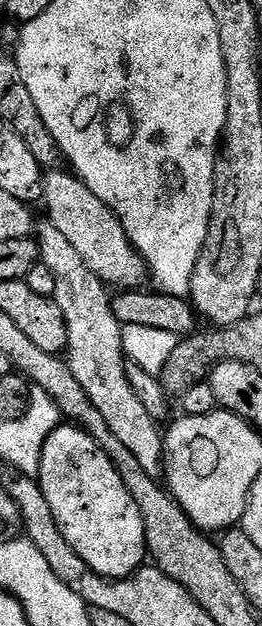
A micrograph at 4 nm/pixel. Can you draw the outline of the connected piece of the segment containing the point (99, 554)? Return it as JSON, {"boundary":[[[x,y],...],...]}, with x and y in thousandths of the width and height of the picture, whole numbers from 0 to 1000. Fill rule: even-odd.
{"boundary":[[[237,676],[176,703],[160,717],[160,730],[134,749],[156,772],[164,791],[179,791],[179,804],[195,808],[195,823],[210,823],[210,835],[225,835],[225,848],[256,867],[385,922],[492,922],[542,907],[561,896],[561,879],[550,861],[550,835],[515,797],[469,778],[469,765],[454,765],[454,752],[427,743],[424,733],[370,711],[363,701],[298,677]]]}

